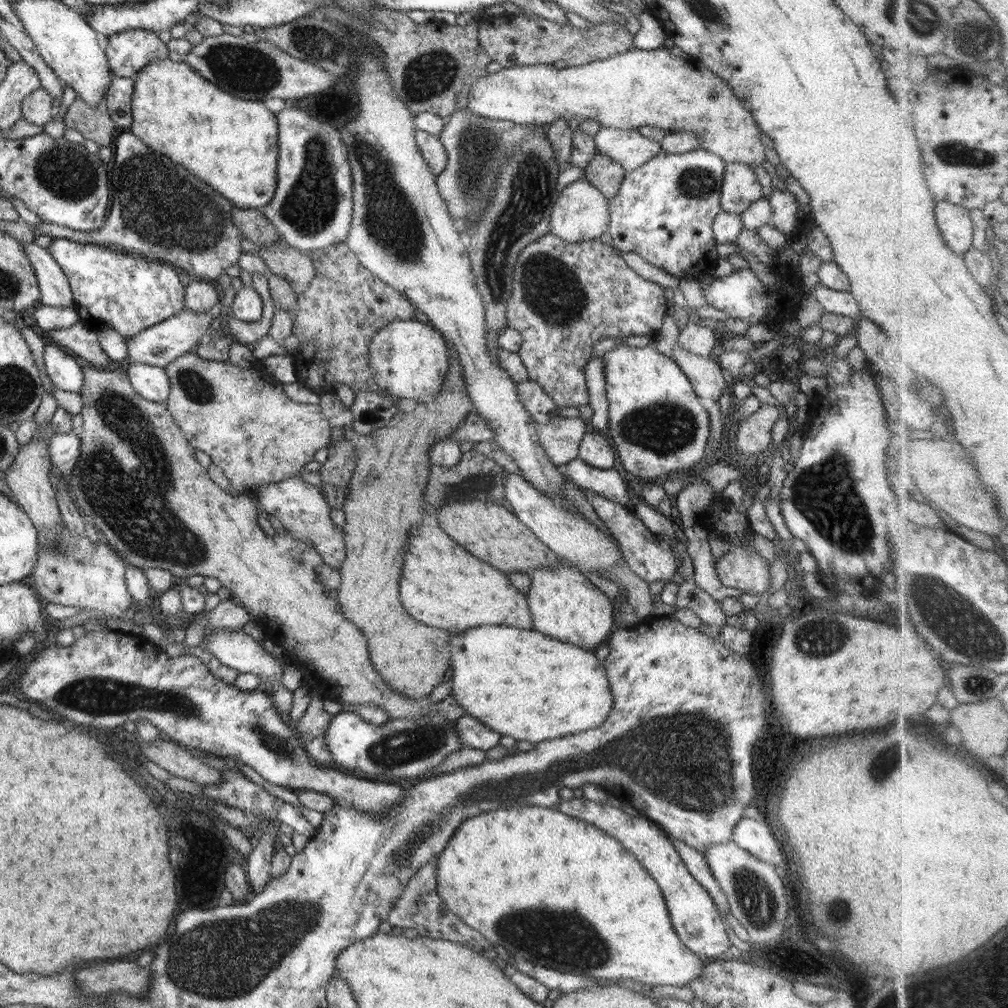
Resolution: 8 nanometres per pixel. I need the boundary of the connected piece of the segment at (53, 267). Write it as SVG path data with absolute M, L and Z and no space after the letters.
M34 241L24 245L26 256L33 265L34 274L37 274L38 286L41 286L42 302L55 307L75 306L66 273L47 248L43 248Z

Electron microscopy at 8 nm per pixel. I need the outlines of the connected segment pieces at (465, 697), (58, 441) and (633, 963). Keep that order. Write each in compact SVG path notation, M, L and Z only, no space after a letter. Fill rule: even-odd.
M478 626L454 634L448 644L450 654L449 678L455 700L490 730L528 740L532 744L552 740L566 734L576 734L600 726L613 705L606 668L596 658L594 650L584 650L568 642L546 638L534 630L516 630L510 626Z
M54 433L49 438L48 453L52 468L59 474L67 477L81 461L82 448L79 433Z
M512 806L508 808L500 808L485 813L477 813L476 816L467 818L454 831L454 836L446 843L444 850L440 852L437 858L438 870L436 870L436 889L440 899L444 901L446 909L450 913L454 913L460 920L463 920L468 927L482 934L486 940L490 940L492 944L502 946L504 950L508 950L512 956L553 968L560 972L572 972L572 974L588 974L594 978L606 978L606 980L618 980L618 978L626 978L628 980L636 980L641 984L652 984L652 986L684 986L693 978L696 978L703 969L706 960L697 954L694 954L689 948L682 945L682 941L678 939L674 926L671 925L670 915L666 909L666 901L662 890L658 887L658 883L650 877L642 865L636 860L636 857L627 852L625 848L615 838L608 836L604 830L596 828L593 824L566 816L556 807L542 806ZM538 908L546 908L550 912L548 920L542 920L542 924L538 924Z

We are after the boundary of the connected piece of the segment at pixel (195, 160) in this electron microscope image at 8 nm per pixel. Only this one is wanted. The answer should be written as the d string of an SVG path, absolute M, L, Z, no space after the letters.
M166 58L145 66L132 76L134 90L131 100L133 116L130 130L152 150L170 156L176 164L182 164L198 180L206 182L216 193L242 209L256 209L270 204L276 194L277 136L276 116L262 100L238 98L220 90L181 58Z

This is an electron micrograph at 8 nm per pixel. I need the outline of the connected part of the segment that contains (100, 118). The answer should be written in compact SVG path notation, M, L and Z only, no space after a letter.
M77 94L75 101L69 106L68 111L65 114L64 122L67 128L73 128L78 132L81 132L85 136L85 138L88 138L88 140L94 140L94 142L96 142L96 144L99 144L99 146L110 146L110 144L112 144L112 140L114 140L114 132L116 132L116 128L118 126L110 118L109 110L107 109L106 103L104 101L104 96L105 94L103 94L103 100L101 100L101 104L99 104L98 106L95 106L95 108L92 108L91 106L88 106L79 97L79 94Z

